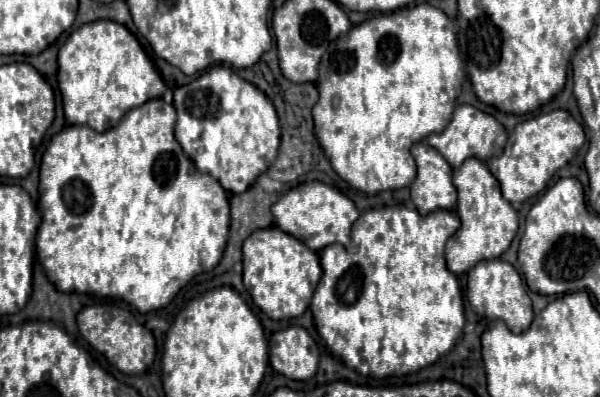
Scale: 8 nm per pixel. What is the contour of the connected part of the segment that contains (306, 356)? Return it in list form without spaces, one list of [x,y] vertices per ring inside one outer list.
[[[304,327],[276,331],[270,339],[270,365],[290,379],[310,379],[318,367],[318,345]]]

